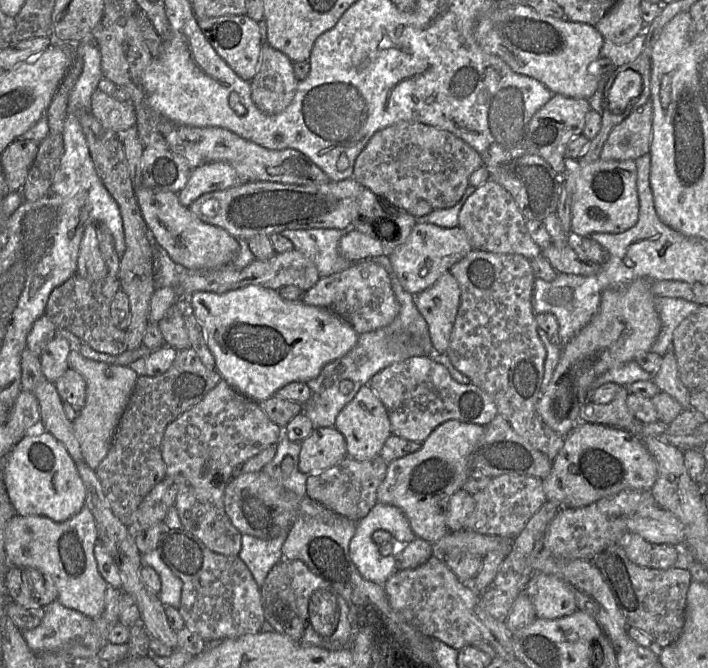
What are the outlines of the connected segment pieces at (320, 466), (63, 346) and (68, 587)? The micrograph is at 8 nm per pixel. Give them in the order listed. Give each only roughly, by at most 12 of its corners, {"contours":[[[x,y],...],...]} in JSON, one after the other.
{"contours":[[[334,426],[313,429],[300,445],[298,468],[308,476],[347,456]],[[55,337],[39,356],[45,378],[54,383],[69,369],[72,347]],[[86,506],[64,522],[15,514],[9,565],[49,576],[56,600],[90,619],[108,583]]]}

